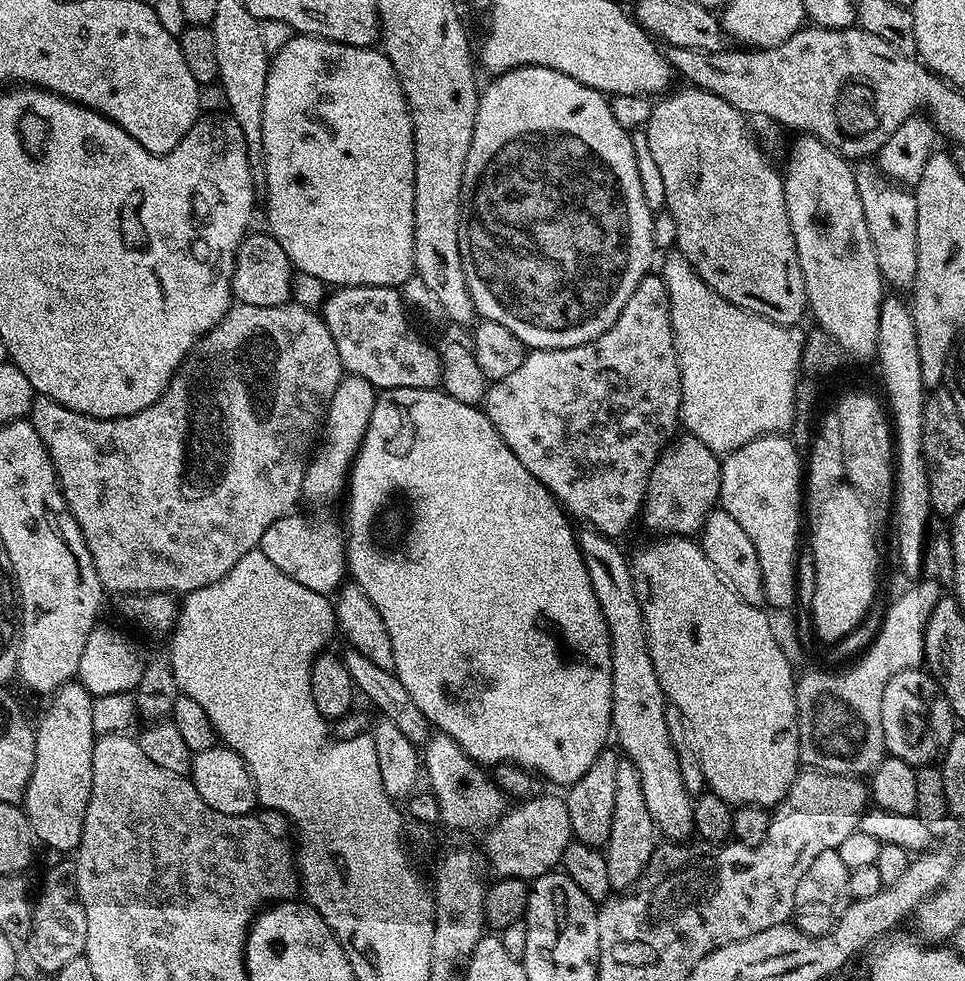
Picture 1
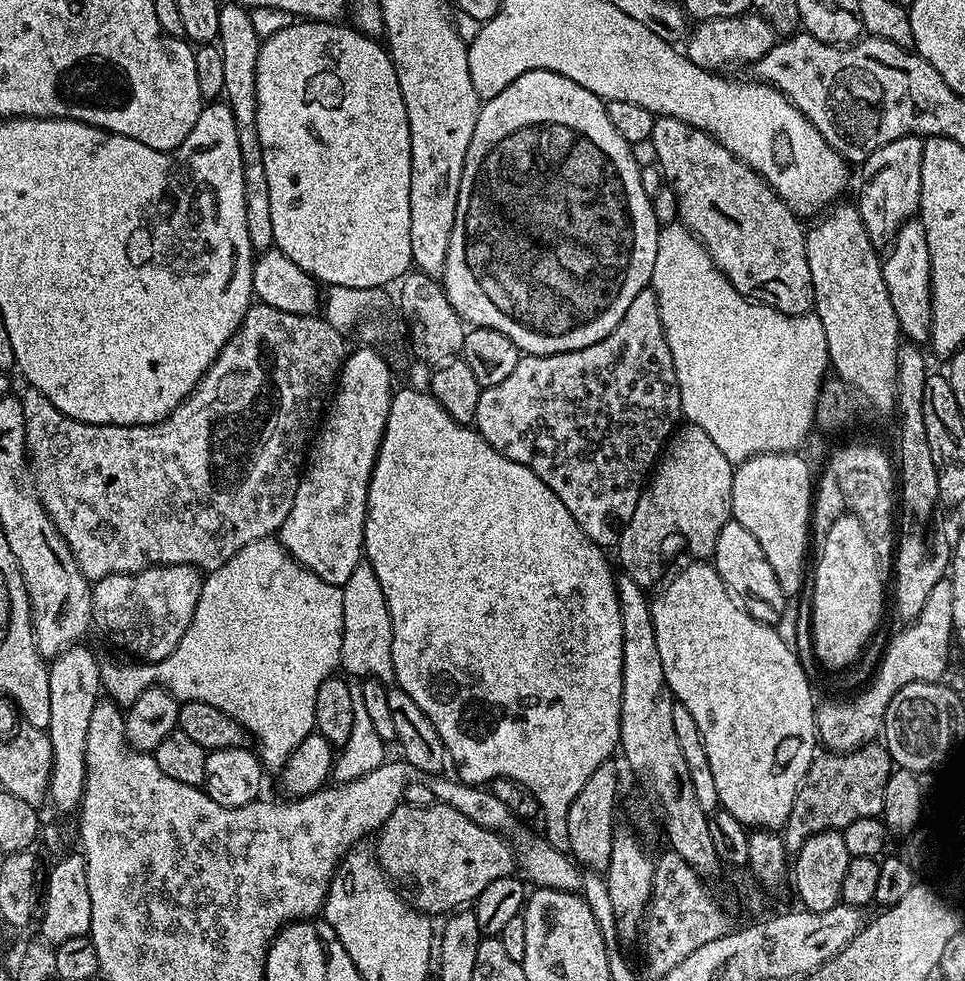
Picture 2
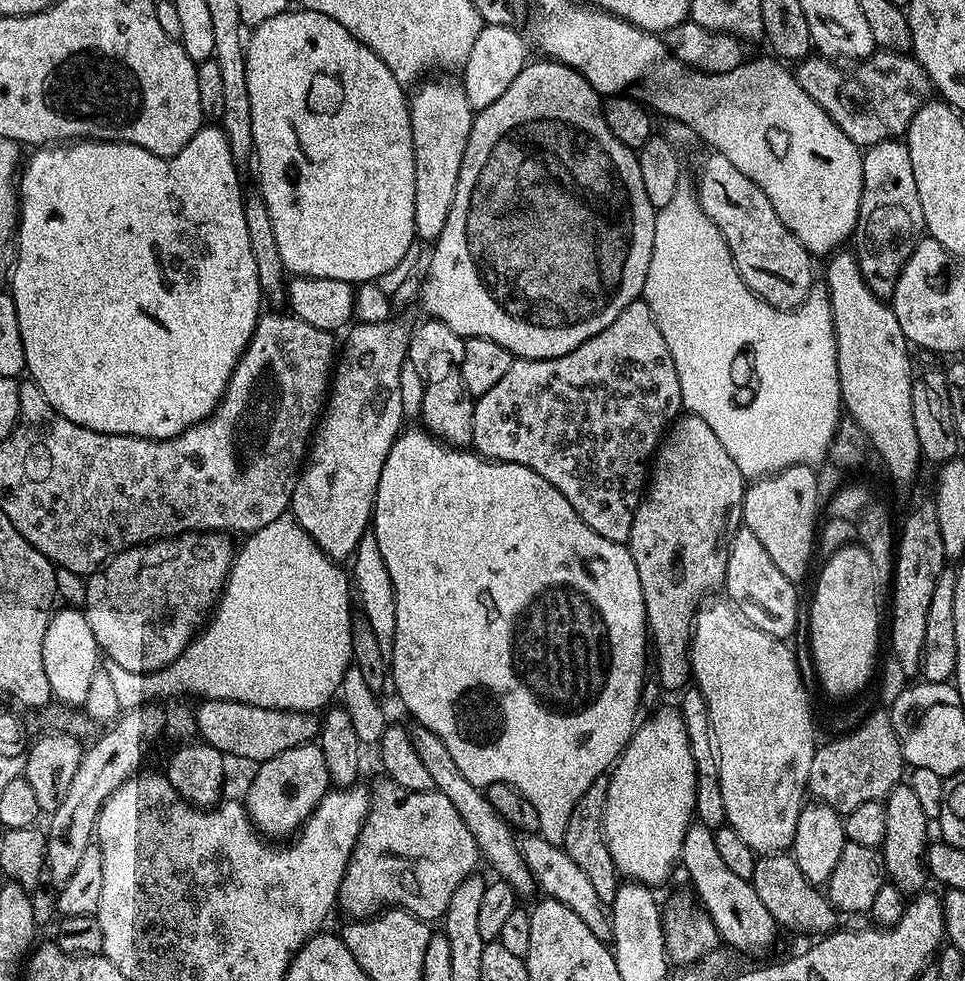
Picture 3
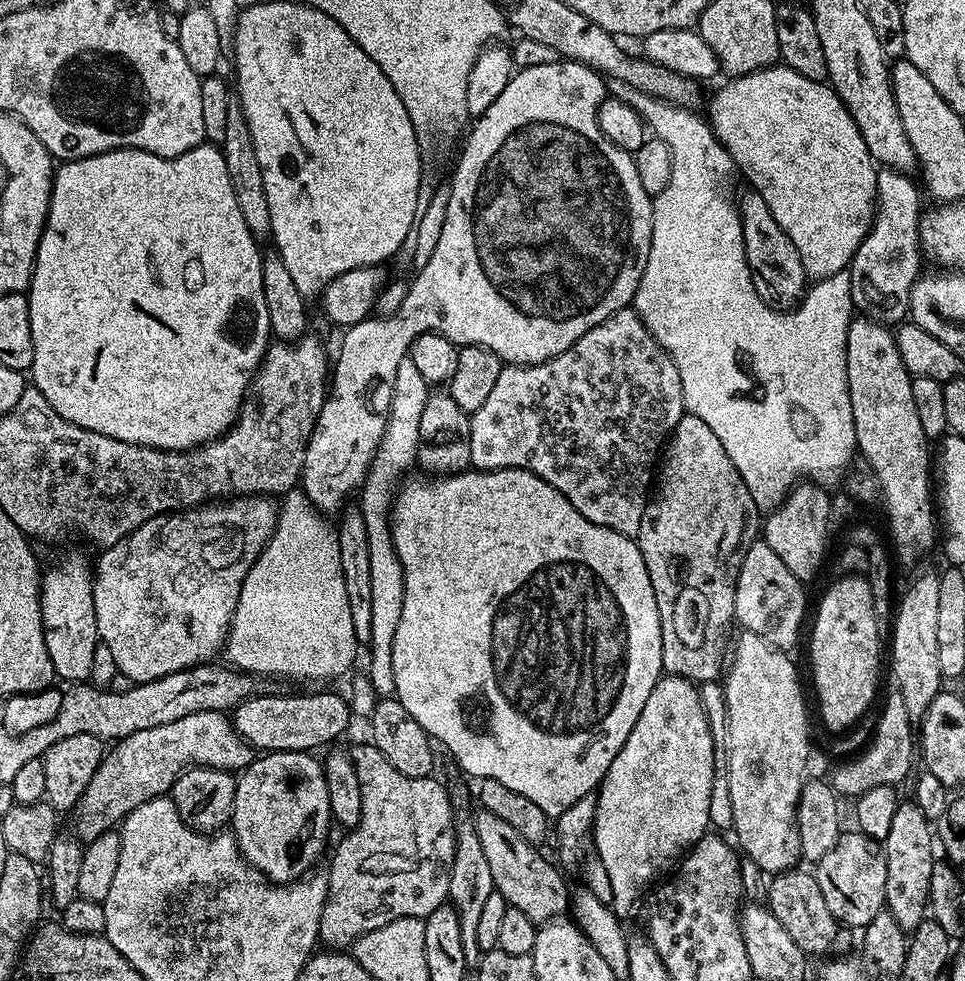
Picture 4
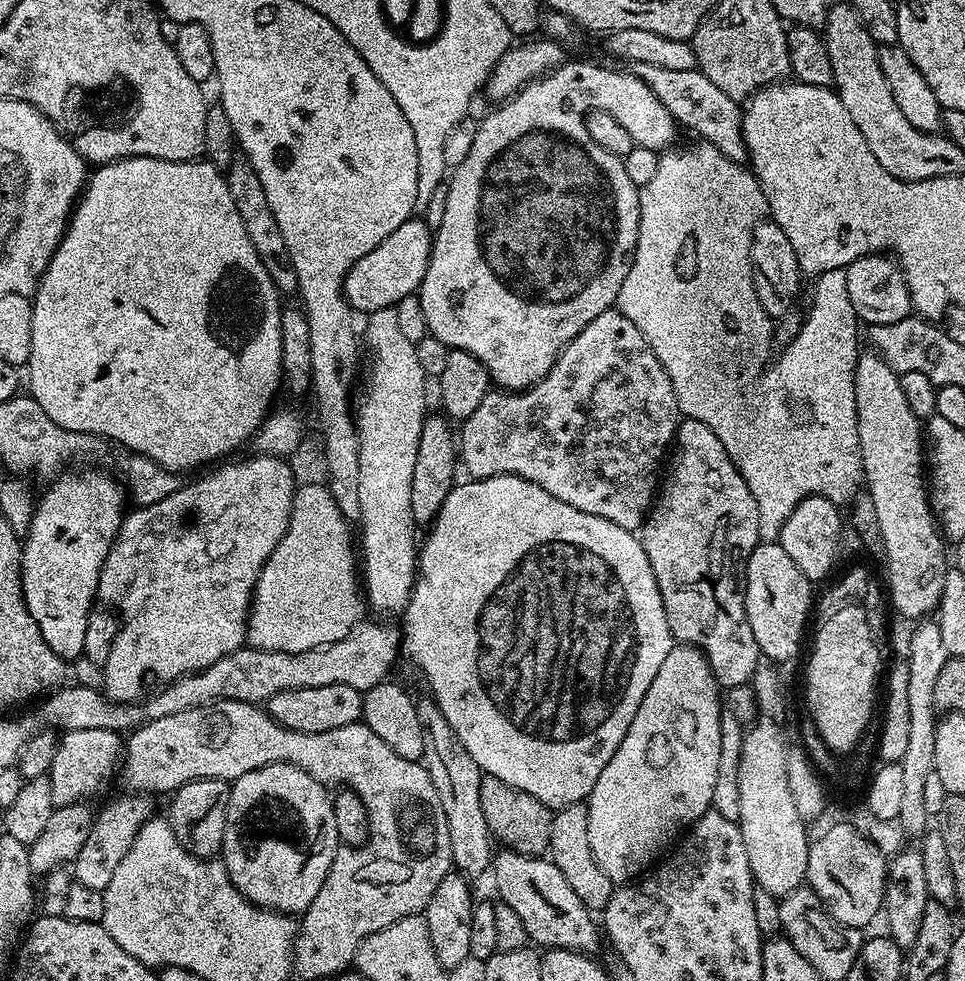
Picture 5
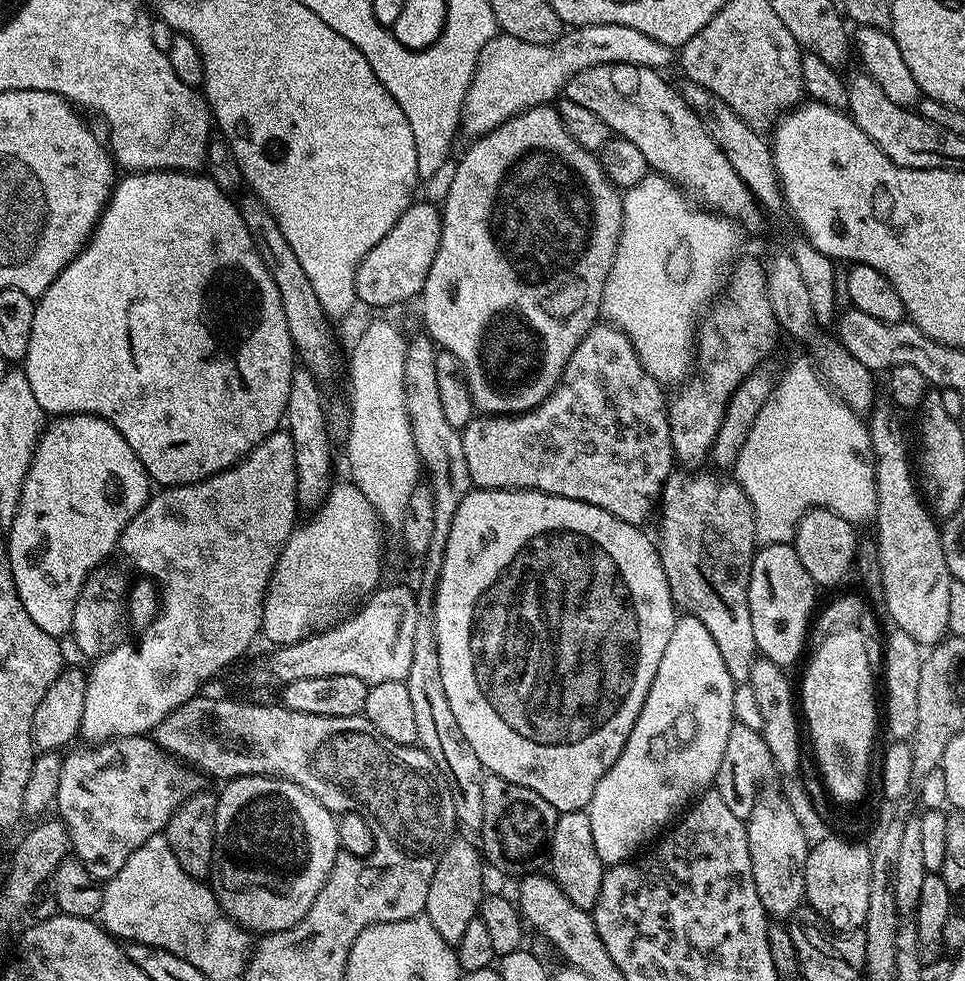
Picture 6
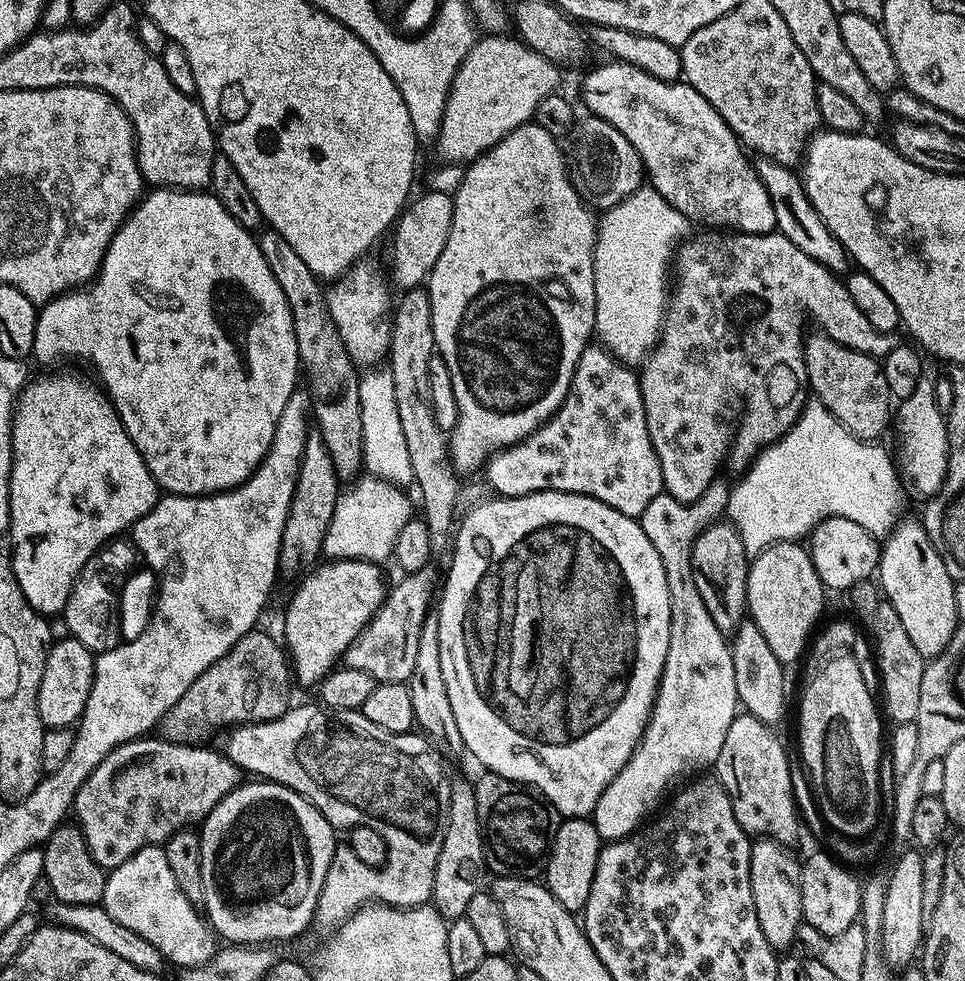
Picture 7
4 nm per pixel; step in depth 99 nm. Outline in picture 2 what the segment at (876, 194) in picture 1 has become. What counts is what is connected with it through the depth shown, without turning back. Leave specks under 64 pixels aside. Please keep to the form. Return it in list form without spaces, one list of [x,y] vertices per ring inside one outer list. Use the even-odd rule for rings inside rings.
[[[920,219],[907,220],[900,227],[882,263],[886,290],[890,294],[890,306],[894,306],[894,314],[898,314],[901,333],[912,342],[927,341],[932,321],[932,271],[930,250],[926,246],[926,230]]]

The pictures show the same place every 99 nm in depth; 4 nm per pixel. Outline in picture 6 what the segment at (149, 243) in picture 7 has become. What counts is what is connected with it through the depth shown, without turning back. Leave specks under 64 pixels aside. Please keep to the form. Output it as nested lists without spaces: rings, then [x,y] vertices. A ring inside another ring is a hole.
[[[133,172],[125,177],[113,188],[112,198],[105,204],[88,243],[35,301],[34,326],[30,326],[30,342],[22,371],[45,414],[58,417],[86,412],[90,416],[101,416],[130,442],[153,485],[193,484],[234,467],[281,427],[294,367],[292,339],[286,326],[286,314],[282,314],[278,286],[274,286],[274,278],[270,278],[270,270],[266,270],[242,222],[239,207],[229,193],[222,191],[207,174],[196,172]]]

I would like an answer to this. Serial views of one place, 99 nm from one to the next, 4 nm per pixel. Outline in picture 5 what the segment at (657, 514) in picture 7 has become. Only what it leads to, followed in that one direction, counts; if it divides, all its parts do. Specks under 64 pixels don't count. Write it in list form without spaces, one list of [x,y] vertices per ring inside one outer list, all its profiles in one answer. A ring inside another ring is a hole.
[[[677,643],[670,650],[670,654],[666,654],[666,662],[662,662],[662,666],[658,666],[658,674],[654,674],[654,682],[650,682],[650,690],[646,690],[646,698],[642,698],[642,706],[638,706],[638,714],[634,714],[634,722],[630,722],[630,730],[626,730],[626,738],[622,738],[622,746],[618,746],[618,750],[614,750],[614,758],[610,758],[610,762],[606,762],[606,770],[602,770],[602,774],[598,774],[598,782],[594,782],[594,790],[586,801],[588,825],[590,826],[590,850],[594,850],[594,858],[598,862],[598,866],[602,866],[602,874],[606,874],[606,878],[610,878],[613,885],[619,886],[635,881],[645,870],[651,869],[657,857],[685,829],[695,824],[698,818],[702,818],[702,814],[706,814],[712,808],[714,782],[718,782],[718,758],[722,758],[720,695],[722,695],[722,689],[710,670],[708,659],[705,658],[700,649],[694,648],[690,644]]]

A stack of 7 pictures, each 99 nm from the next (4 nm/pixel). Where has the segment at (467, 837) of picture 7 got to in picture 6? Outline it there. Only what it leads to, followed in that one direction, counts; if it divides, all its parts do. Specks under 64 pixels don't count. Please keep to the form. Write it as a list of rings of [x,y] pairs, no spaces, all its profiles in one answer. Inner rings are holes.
[[[453,838],[448,841],[446,850],[438,862],[438,870],[434,870],[434,878],[430,878],[430,894],[426,894],[426,906],[423,915],[428,917],[430,926],[442,934],[447,944],[455,945],[462,938],[466,926],[477,919],[480,902],[486,895],[484,889],[484,872],[480,869],[482,852],[471,844],[471,839]]]

